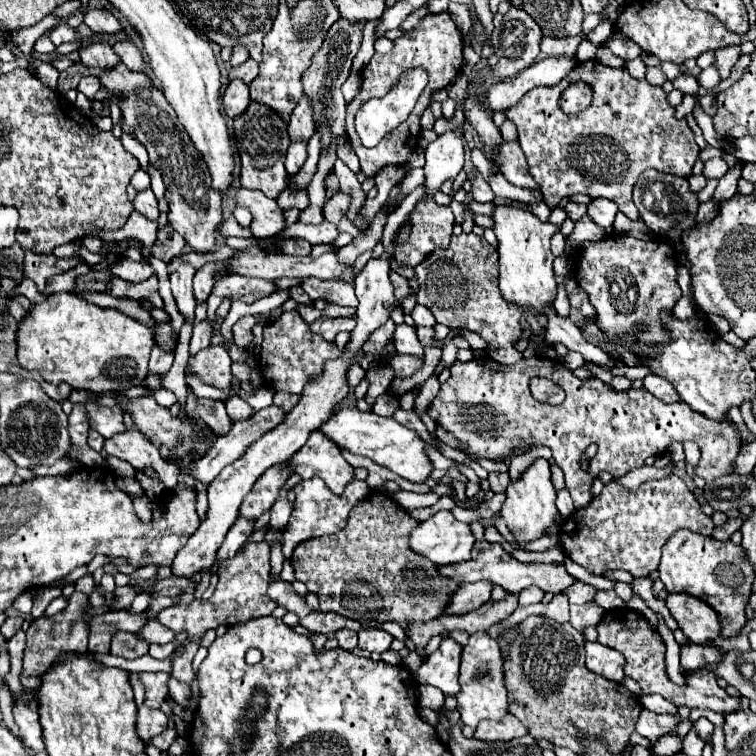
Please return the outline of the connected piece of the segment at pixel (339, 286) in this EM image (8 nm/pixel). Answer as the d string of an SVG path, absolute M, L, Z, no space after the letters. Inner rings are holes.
M308 277L302 283L302 289L316 301L316 299L326 299L336 305L348 305L356 307L358 299L354 295L354 285L344 283L344 281L314 281L314 277Z

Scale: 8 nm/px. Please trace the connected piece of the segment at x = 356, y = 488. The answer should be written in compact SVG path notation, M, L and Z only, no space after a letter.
M314 477L314 479L298 483L294 487L294 493L296 493L296 501L294 501L294 509L292 509L292 515L290 515L290 525L282 531L284 559L290 559L294 547L300 545L302 541L322 537L322 535L332 535L332 533L344 529L346 527L346 517L350 515L350 509L354 509L354 505L358 505L358 501L364 501L368 497L370 489L364 481L354 479L352 489L346 489L344 495L334 495L330 489L326 489L324 481Z

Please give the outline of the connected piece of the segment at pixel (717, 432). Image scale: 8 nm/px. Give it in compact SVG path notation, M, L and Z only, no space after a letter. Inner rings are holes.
M530 357L530 359L522 359L516 365L500 365L492 359L474 359L470 363L456 361L450 369L450 379L446 381L446 385L442 385L440 393L436 395L436 399L428 407L428 413L436 421L436 425L454 433L456 439L460 439L464 445L468 445L468 451L480 459L484 457L484 459L494 461L502 455L510 455L514 447L524 447L526 443L530 443L530 445L540 443L540 445L550 447L554 453L556 465L564 471L566 489L572 493L576 509L582 509L590 503L592 479L600 471L608 471L608 473L612 473L614 479L618 479L618 477L626 475L630 469L642 467L648 457L664 453L670 447L670 443L674 443L674 441L696 441L698 443L698 447L702 451L702 466L697 466L694 472L706 483L714 481L716 477L732 473L732 463L742 447L742 437L740 437L740 431L734 423L710 421L704 415L692 411L684 401L662 403L660 399L650 395L646 389L614 391L614 389L610 389L610 385L602 383L600 379L580 381L572 375L570 369L564 367L562 361L558 361L558 359L554 361L548 357ZM532 377L548 377L552 381L558 381L562 385L562 389L566 391L564 403L542 405L542 403L534 401L534 397L530 395L530 389L528 389L528 383ZM590 443L598 445L598 453L594 455L594 463L592 463L594 471L582 471L578 461Z

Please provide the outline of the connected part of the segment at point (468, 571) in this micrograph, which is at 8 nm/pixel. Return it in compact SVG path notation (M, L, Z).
M478 539L474 543L472 549L472 559L462 561L462 563L452 563L452 565L442 565L438 567L438 573L442 573L442 577L450 577L458 583L476 583L476 581L488 581L492 585L500 585L502 589L506 589L508 593L520 593L526 587L540 587L542 591L550 591L550 593L560 593L566 587L570 587L572 583L576 583L576 579L572 575L566 573L564 565L544 565L544 563L520 563L516 561L512 555L508 555L504 551L504 547L500 543L490 543L486 539Z

